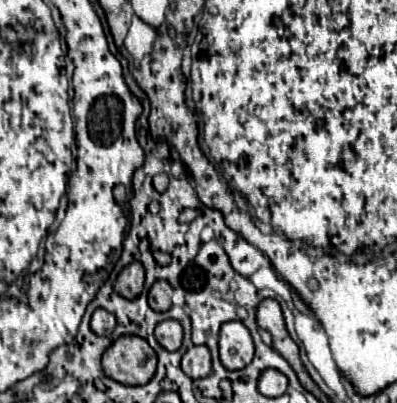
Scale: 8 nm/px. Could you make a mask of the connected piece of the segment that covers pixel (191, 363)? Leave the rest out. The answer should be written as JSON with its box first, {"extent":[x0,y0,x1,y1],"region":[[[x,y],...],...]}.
{"extent":[181,346,211,378],"region":[[[193,346],[183,354],[181,368],[189,378],[205,378],[211,372],[211,354],[207,346]]]}

